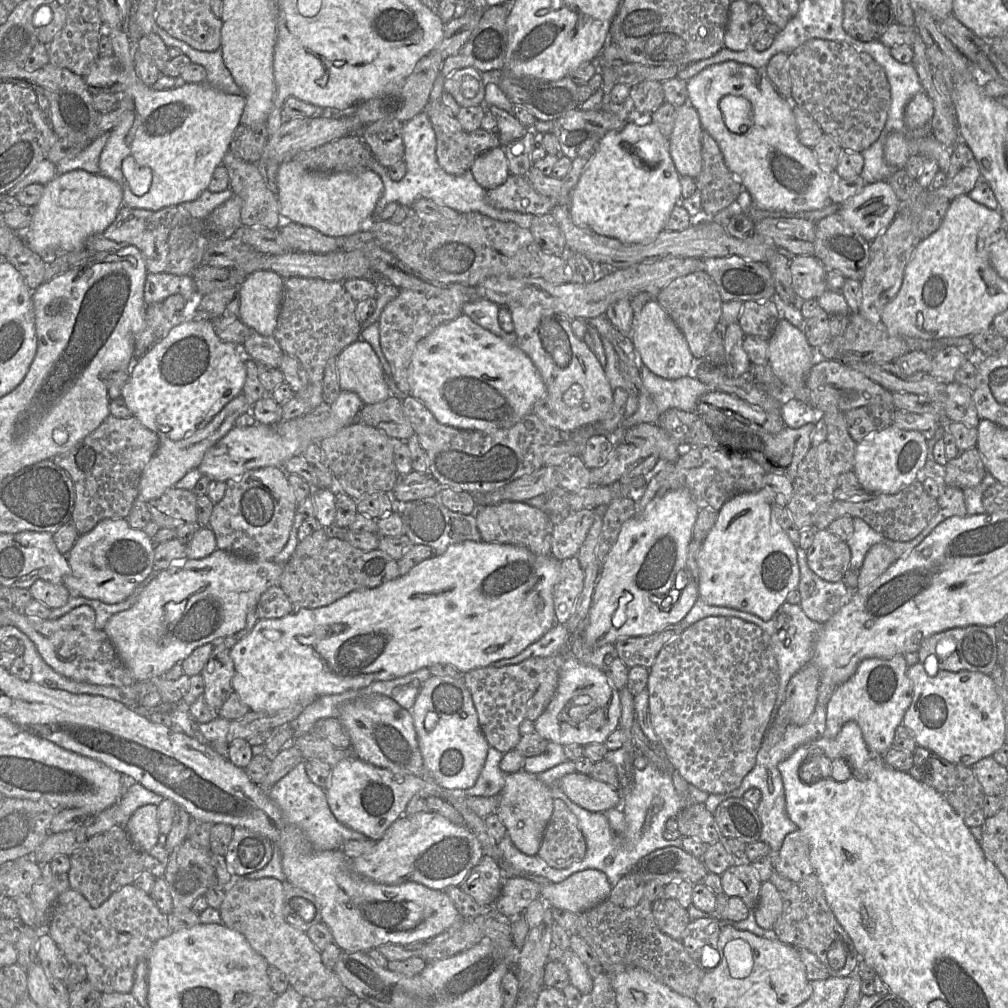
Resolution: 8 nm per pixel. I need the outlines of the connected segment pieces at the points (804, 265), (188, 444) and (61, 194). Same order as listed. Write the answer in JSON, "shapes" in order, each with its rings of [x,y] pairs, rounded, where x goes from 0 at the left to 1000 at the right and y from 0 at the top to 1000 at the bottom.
{"shapes":[[[[791,253],[784,255],[786,284],[793,298],[811,297],[820,289],[820,267],[808,254]]],[[[239,390],[224,401],[208,420],[193,431],[179,438],[159,435],[156,447],[140,470],[136,495],[148,499],[158,494],[166,485],[173,483],[174,479],[182,474],[187,467],[195,465],[204,447],[233,424],[234,417],[240,411],[247,409],[249,405],[250,402]]],[[[82,169],[56,173],[44,184],[43,193],[34,204],[31,222],[18,233],[32,250],[45,257],[61,250],[78,250],[85,246],[87,236],[102,230],[112,221],[121,205],[121,197],[121,185],[100,173]]]]}

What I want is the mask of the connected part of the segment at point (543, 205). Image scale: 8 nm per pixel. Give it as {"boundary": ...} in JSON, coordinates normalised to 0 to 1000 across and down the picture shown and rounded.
{"boundary":[[[506,173],[496,185],[482,189],[482,199],[490,206],[510,209],[518,212],[537,214],[545,212],[553,203],[551,197],[535,192],[518,174]]]}

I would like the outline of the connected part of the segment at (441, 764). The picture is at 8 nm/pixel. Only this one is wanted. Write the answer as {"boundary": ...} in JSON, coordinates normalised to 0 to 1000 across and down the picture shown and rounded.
{"boundary":[[[457,668],[457,669],[458,669],[457,673],[449,673],[445,671],[440,671],[440,672],[428,671],[419,681],[416,688],[413,691],[411,700],[408,704],[410,714],[411,714],[411,720],[414,728],[416,743],[419,748],[423,768],[429,774],[431,774],[435,779],[437,779],[438,782],[443,784],[451,784],[451,783],[461,784],[463,782],[468,781],[476,769],[476,766],[480,760],[480,757],[483,751],[484,743],[486,741],[475,719],[473,705],[471,703],[467,688],[461,680],[461,677],[460,677],[461,668]]]}

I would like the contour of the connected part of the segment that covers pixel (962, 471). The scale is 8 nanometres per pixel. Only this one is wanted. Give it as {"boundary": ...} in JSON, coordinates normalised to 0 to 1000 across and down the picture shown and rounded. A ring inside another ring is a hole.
{"boundary":[[[968,443],[952,449],[941,456],[935,465],[935,479],[952,485],[971,481],[979,466]]]}

